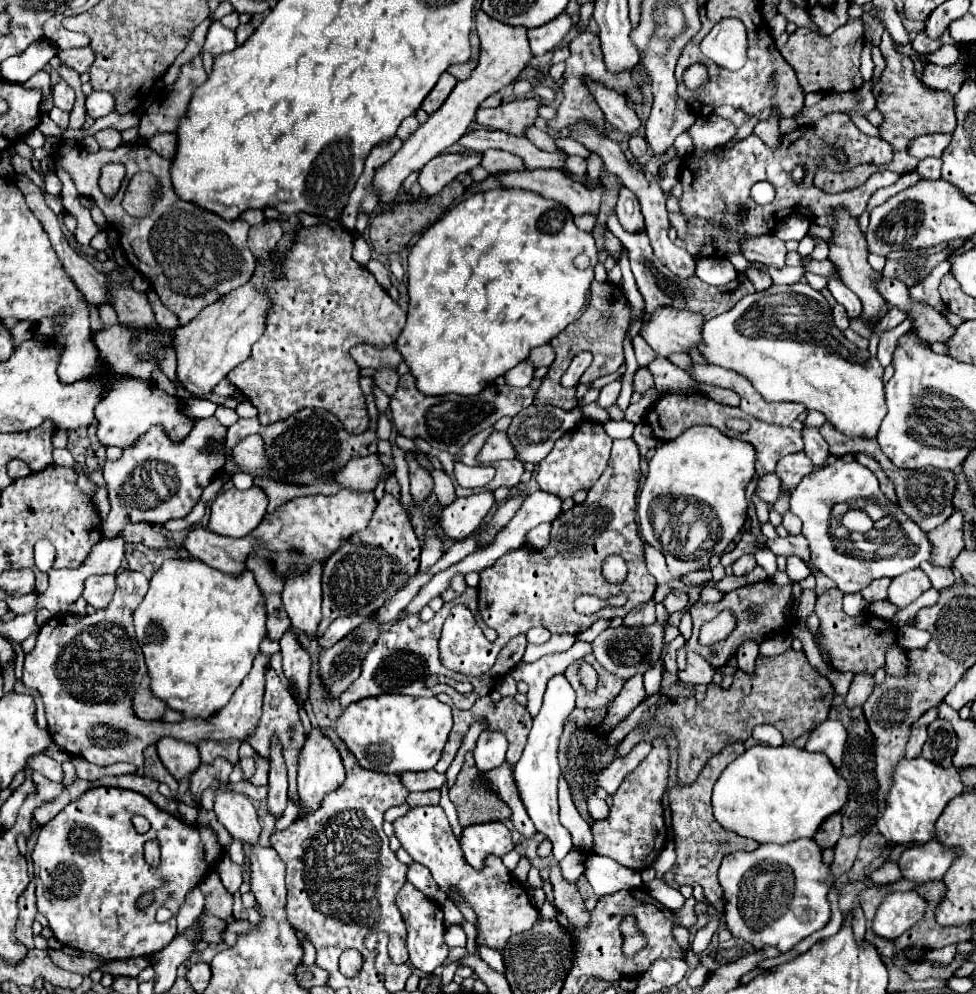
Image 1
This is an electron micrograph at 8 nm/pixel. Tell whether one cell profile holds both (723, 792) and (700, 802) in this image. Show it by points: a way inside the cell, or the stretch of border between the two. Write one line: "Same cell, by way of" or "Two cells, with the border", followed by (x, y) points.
Two cells, with the border (746, 750), (744, 754), (734, 759), (719, 776), (715, 787), (712, 789), (712, 809), (717, 822), (725, 830), (751, 840)

